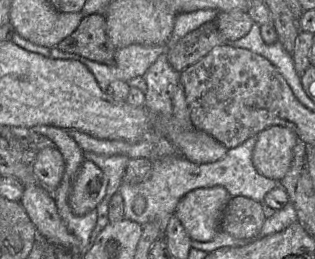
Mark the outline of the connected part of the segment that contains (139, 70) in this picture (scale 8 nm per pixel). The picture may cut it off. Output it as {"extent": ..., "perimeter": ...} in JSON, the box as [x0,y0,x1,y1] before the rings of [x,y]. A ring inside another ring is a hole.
{"extent":[50,44,166,92],"perimeter":[[[133,44],[118,49],[113,64],[103,64],[52,47],[50,48],[50,57],[77,60],[84,64],[94,75],[99,87],[106,92],[109,84],[115,80],[128,82],[132,78],[144,76],[149,67],[164,52],[166,52],[166,45]]]}

